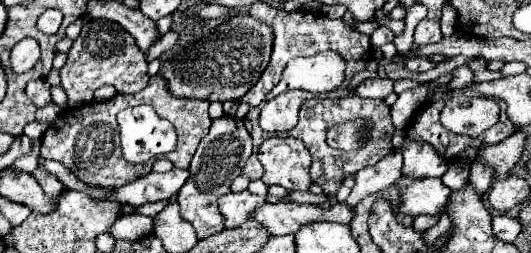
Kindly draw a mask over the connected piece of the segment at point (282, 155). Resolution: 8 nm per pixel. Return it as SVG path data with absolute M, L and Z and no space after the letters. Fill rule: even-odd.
M272 137L260 145L258 159L264 165L262 181L282 185L286 191L308 191L312 185L312 159L300 139Z

